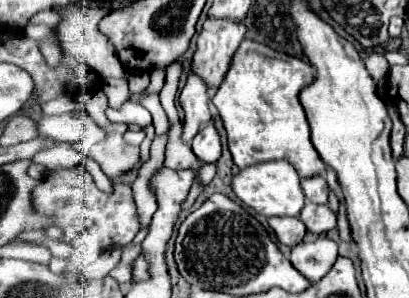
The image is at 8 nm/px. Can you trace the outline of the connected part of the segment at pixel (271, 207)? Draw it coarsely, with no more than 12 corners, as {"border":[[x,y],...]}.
{"border":[[285,160],[233,178],[243,204],[267,218],[299,216],[305,194]]}

